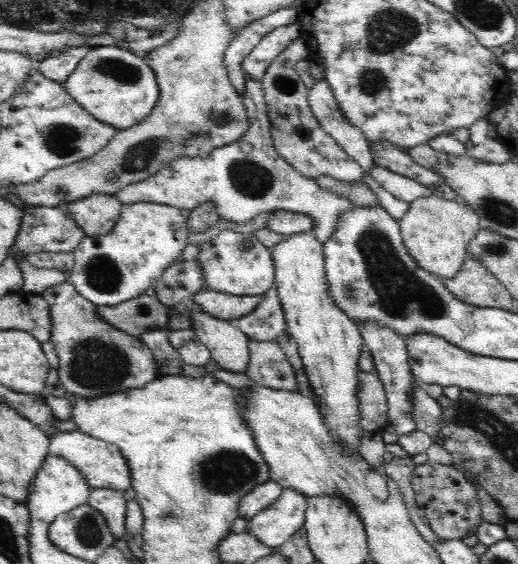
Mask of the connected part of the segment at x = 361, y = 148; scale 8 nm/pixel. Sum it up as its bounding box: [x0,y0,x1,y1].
[307,78,377,172]

